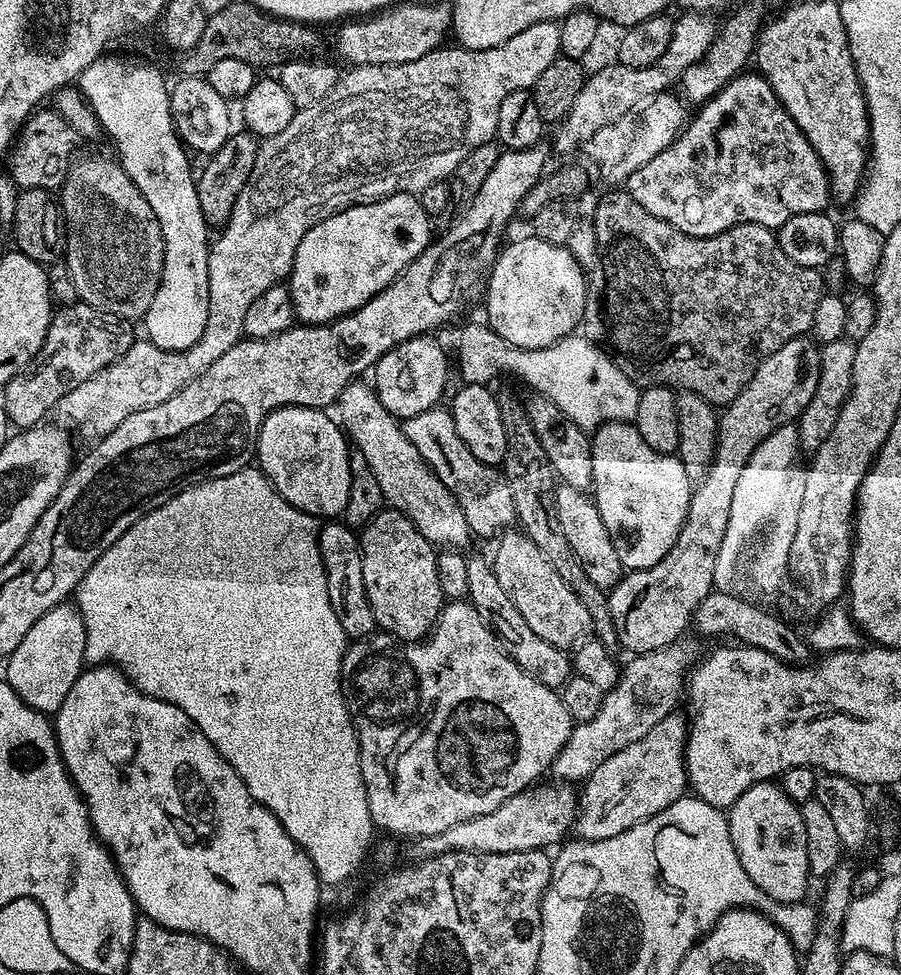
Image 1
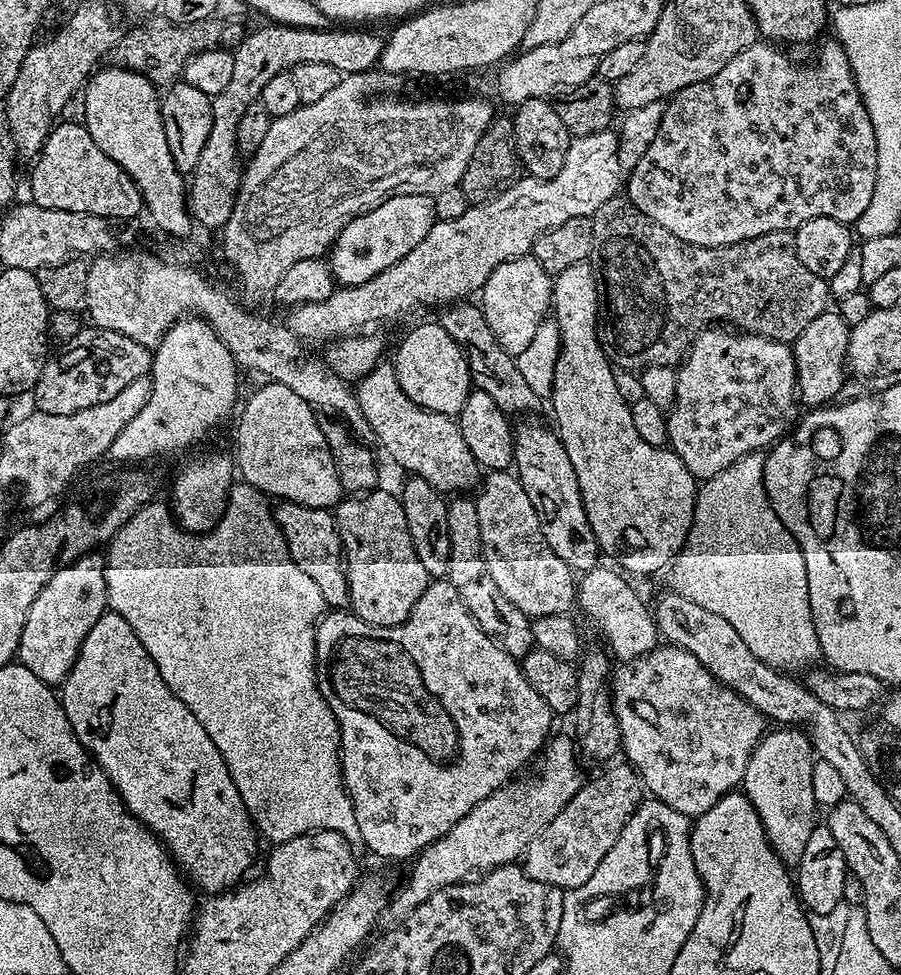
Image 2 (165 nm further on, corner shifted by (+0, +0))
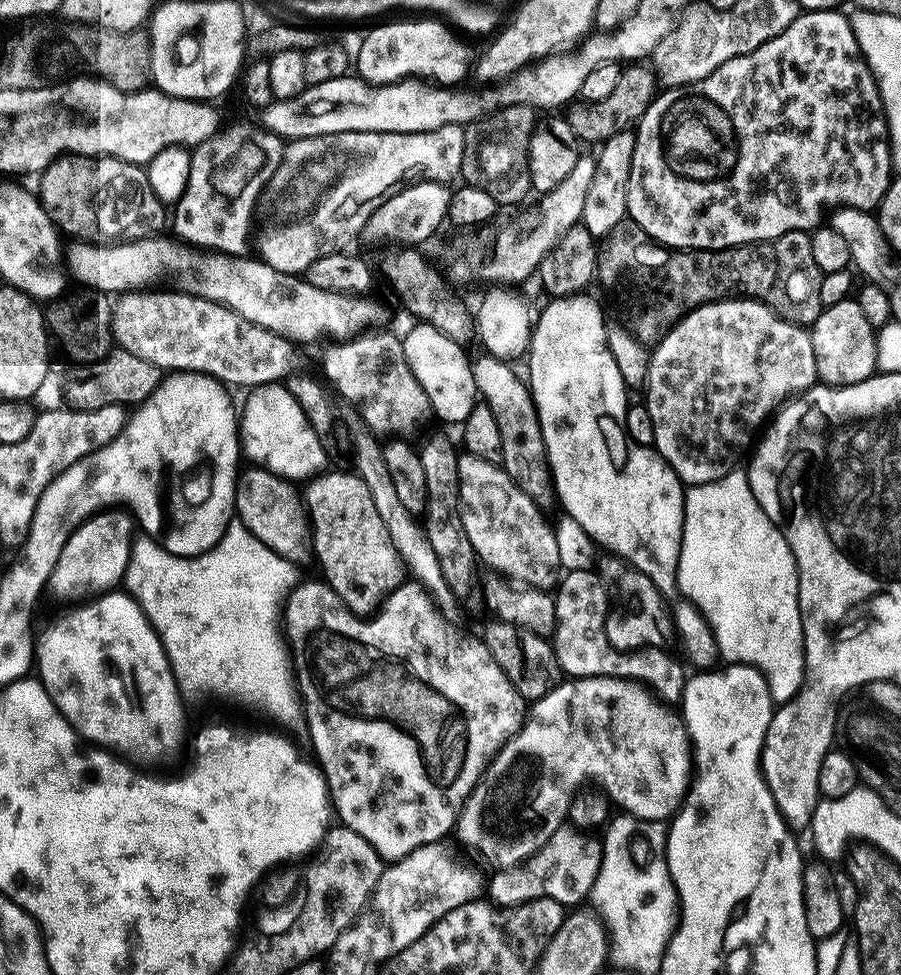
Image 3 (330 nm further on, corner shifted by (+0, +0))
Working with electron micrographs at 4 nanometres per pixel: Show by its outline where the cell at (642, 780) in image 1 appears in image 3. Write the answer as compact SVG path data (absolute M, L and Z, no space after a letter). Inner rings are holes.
M571 826L559 828L550 842L546 842L542 850L535 852L523 864L493 871L492 881L486 884L487 899L501 908L516 908L538 898L554 898L565 906L576 906L587 901L598 878L602 844L599 839L587 840L584 836L587 835Z

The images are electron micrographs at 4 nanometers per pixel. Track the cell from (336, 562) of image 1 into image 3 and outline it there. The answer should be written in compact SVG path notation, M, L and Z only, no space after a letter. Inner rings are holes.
M249 466L244 472L241 471L236 477L236 511L239 523L246 526L246 530L250 530L250 534L254 534L254 538L258 538L258 542L262 542L266 546L270 546L270 550L274 550L274 554L278 554L282 558L292 561L293 564L303 565L304 559L310 556L310 526L307 522L305 511L302 509L302 500L299 493L296 492L291 483L281 476L276 476L267 469L259 466Z

